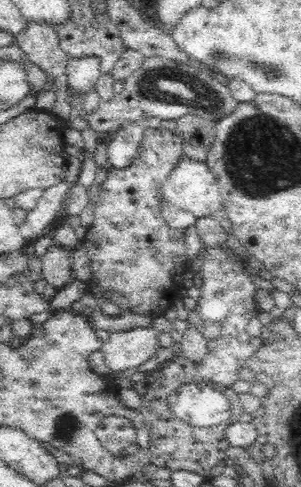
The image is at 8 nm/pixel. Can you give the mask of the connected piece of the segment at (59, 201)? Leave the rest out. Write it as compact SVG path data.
M62 180L43 190L35 208L27 212L25 221L19 225L19 232L24 239L35 241L41 236L52 234L48 225L63 211L70 187L72 184Z

